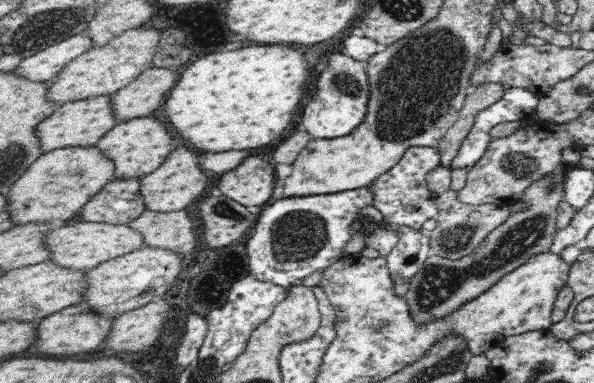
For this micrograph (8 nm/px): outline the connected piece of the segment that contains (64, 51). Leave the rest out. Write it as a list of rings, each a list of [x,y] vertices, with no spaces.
[[[82,32],[55,43],[39,51],[36,55],[26,57],[18,66],[18,72],[28,74],[34,80],[55,79],[62,69],[94,47],[94,38],[90,32]]]

